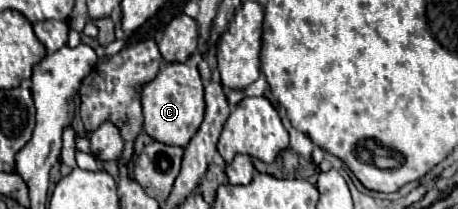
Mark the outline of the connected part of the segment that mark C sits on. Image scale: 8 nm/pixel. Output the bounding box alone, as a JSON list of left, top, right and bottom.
[142,63,204,147]

